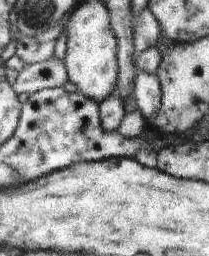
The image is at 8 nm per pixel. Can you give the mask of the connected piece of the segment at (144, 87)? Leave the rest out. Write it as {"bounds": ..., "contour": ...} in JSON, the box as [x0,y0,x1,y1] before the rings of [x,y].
{"bounds":[133,72,162,121],"contour":[[[140,72],[135,77],[133,94],[137,101],[138,110],[144,118],[150,121],[161,106],[162,88],[159,77],[155,73]]]}

